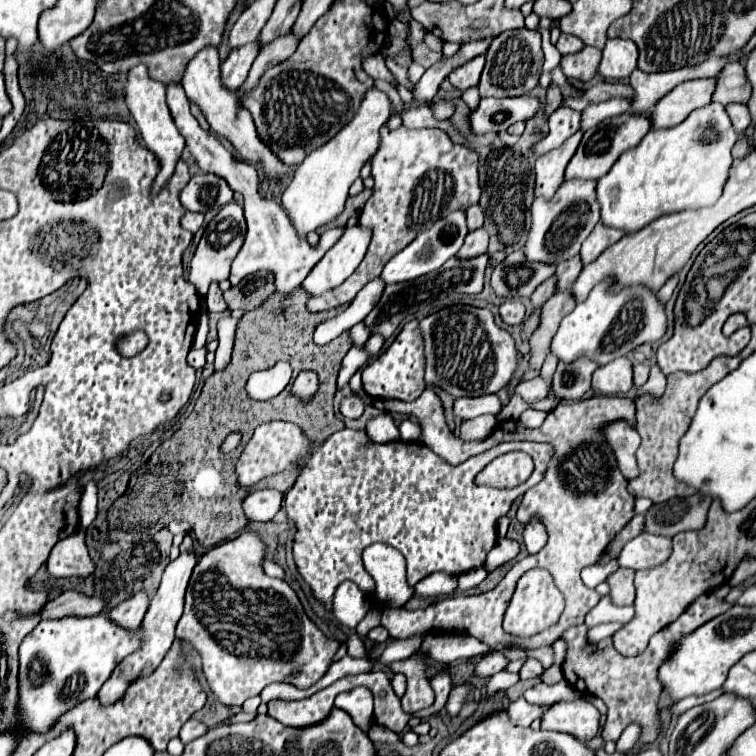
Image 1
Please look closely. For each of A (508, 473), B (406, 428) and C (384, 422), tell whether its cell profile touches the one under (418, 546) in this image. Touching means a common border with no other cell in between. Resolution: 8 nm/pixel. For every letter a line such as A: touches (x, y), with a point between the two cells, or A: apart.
A: touches (496, 458)
B: touches (409, 441)
C: touches (379, 443)

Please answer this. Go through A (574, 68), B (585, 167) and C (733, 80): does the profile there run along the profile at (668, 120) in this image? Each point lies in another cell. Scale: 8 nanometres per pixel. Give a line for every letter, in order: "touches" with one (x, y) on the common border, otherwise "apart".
A: apart
B: touches (649, 121)
C: touches (713, 89)

